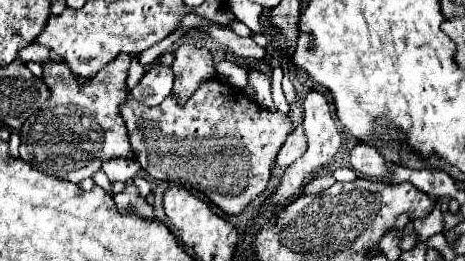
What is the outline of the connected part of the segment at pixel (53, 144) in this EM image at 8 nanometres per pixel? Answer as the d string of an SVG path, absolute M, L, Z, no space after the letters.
M119 54L95 78L91 78L87 84L81 84L63 62L43 62L43 82L51 90L51 96L45 100L41 110L23 124L19 132L21 160L43 174L77 184L101 170L101 162L105 162L105 158L133 158L135 152L129 144L127 128L119 114L119 108L127 98L125 74L129 64L131 56Z

